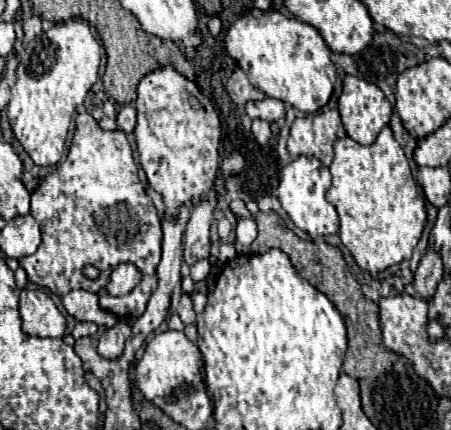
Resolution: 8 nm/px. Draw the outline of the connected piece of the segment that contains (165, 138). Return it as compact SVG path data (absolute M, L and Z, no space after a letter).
M165 66L139 82L135 108L137 126L133 134L149 186L163 196L167 214L175 214L183 202L195 208L207 190L215 190L219 170L221 120L211 100L199 92L195 82L183 78L173 66Z

